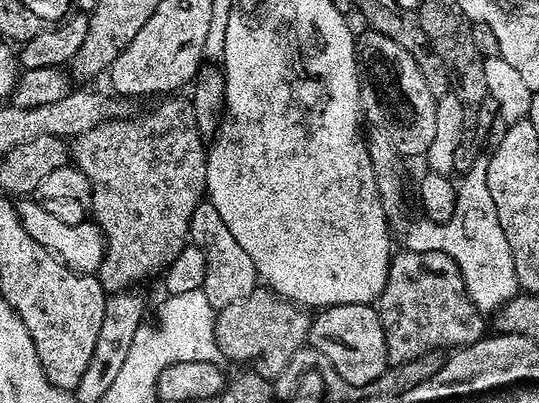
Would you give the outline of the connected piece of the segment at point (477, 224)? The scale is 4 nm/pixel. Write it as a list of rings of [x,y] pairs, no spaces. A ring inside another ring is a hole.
[[[487,159],[476,160],[474,166],[470,166],[470,170],[463,173],[461,180],[464,181],[459,181],[456,189],[456,209],[452,216],[443,222],[438,222],[442,224],[435,224],[432,220],[416,220],[409,226],[404,240],[408,243],[405,244],[407,251],[441,252],[454,258],[476,309],[485,314],[492,314],[518,295],[520,283],[514,274],[514,258],[510,254],[510,242],[506,242],[506,234],[502,234],[502,222],[498,222],[498,210],[494,210],[494,198],[490,198],[490,186],[486,186],[487,169]]]

